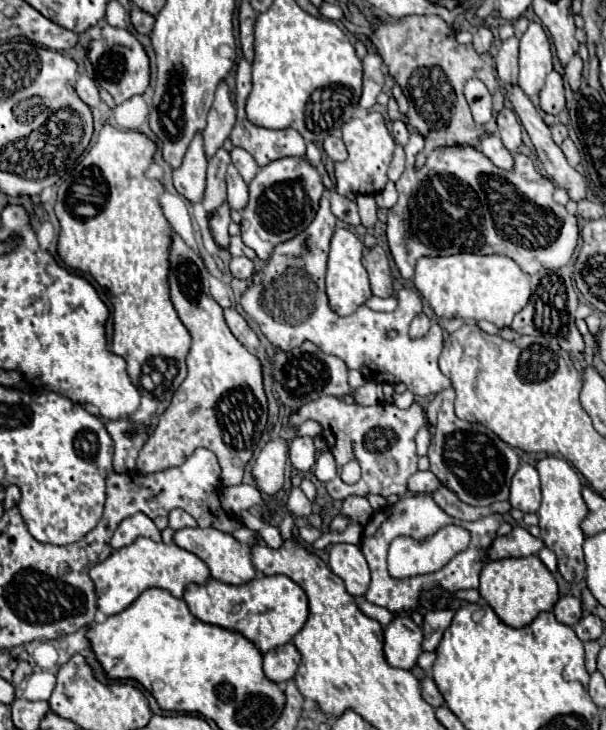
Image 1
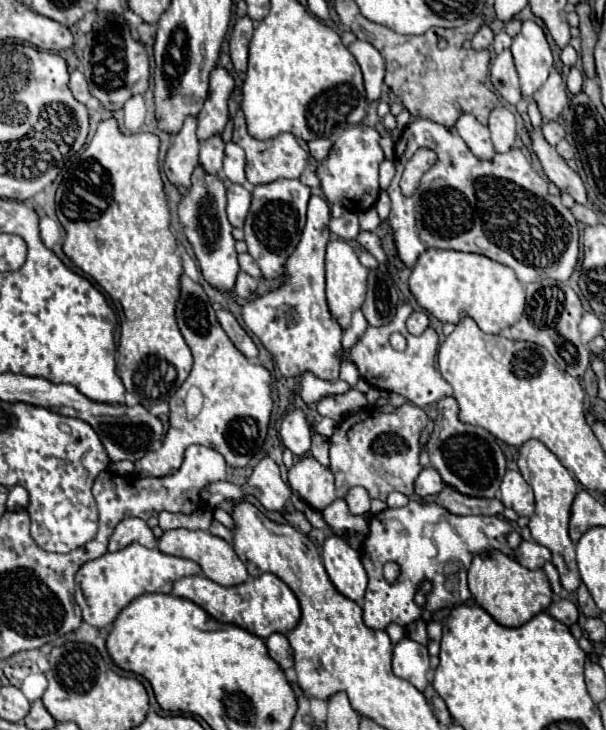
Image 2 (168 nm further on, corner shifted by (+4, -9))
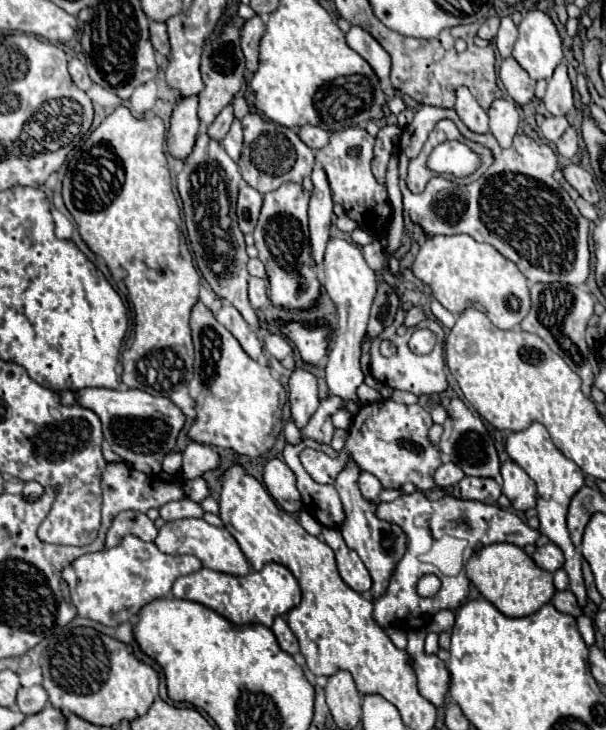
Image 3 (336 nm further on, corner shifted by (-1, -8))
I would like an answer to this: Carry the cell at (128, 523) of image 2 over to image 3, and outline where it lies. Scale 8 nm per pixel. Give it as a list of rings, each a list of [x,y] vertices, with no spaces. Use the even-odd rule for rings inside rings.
[[[122,511],[112,521],[108,533],[106,533],[106,547],[116,547],[124,535],[136,535],[144,541],[154,541],[158,535],[158,529],[154,527],[154,521],[150,521],[140,511]]]

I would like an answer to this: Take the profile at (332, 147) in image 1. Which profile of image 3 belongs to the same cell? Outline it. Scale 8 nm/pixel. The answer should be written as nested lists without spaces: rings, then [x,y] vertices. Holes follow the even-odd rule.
[[[302,125],[300,131],[298,131],[300,139],[310,147],[310,149],[320,149],[326,145],[328,141],[328,131],[320,129],[320,127],[314,127],[314,125]]]

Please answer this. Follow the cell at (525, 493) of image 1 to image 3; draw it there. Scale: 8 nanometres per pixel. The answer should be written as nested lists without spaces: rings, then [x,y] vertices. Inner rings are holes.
[[[504,461],[500,465],[500,475],[502,491],[510,499],[514,509],[526,511],[536,507],[536,485],[524,469],[520,469],[514,461]]]

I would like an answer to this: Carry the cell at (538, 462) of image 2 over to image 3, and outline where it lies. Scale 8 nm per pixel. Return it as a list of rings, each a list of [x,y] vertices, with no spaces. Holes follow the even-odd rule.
[[[536,421],[530,427],[508,435],[506,453],[510,455],[510,459],[514,463],[518,463],[534,479],[534,483],[538,487],[538,507],[536,509],[538,509],[538,519],[540,519],[540,533],[546,535],[554,545],[558,545],[562,549],[562,553],[566,557],[564,571],[570,577],[570,591],[576,595],[580,607],[586,607],[588,595],[586,595],[586,587],[584,587],[584,579],[582,579],[582,555],[572,545],[570,533],[566,527],[568,505],[570,505],[570,499],[574,497],[574,493],[584,485],[584,473],[580,471],[580,467],[572,459],[564,457],[556,449],[546,427],[542,423],[536,423]]]

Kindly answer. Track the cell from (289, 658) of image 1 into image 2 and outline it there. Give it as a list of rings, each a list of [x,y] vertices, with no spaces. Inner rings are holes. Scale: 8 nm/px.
[[[271,634],[265,640],[265,644],[267,644],[267,650],[269,650],[269,656],[279,664],[281,670],[293,668],[293,650],[291,650],[285,634]]]

